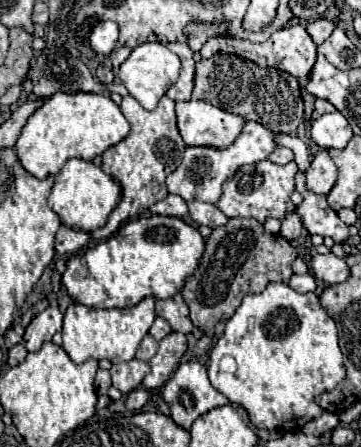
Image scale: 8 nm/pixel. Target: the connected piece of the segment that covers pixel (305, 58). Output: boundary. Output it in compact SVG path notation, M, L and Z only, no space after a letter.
M289 27L289 29L281 29L281 31L273 33L263 43L249 43L249 41L241 41L241 39L233 39L233 37L209 37L201 49L201 57L205 59L205 57L213 57L213 53L233 53L233 55L253 61L259 67L281 69L281 71L305 81L315 63L315 55L317 55L315 49L317 49L317 45L313 43L313 39L305 31L305 27Z

